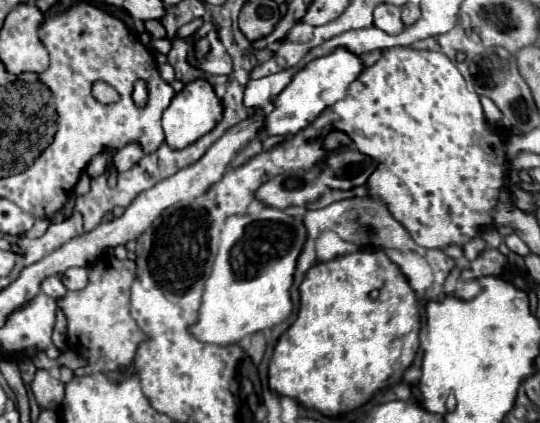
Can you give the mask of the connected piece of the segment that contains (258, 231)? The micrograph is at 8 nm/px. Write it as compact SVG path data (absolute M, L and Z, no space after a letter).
M275 207L229 217L221 231L213 273L205 283L199 321L191 327L191 333L205 343L229 345L285 321L293 311L289 289L305 239L303 219Z

